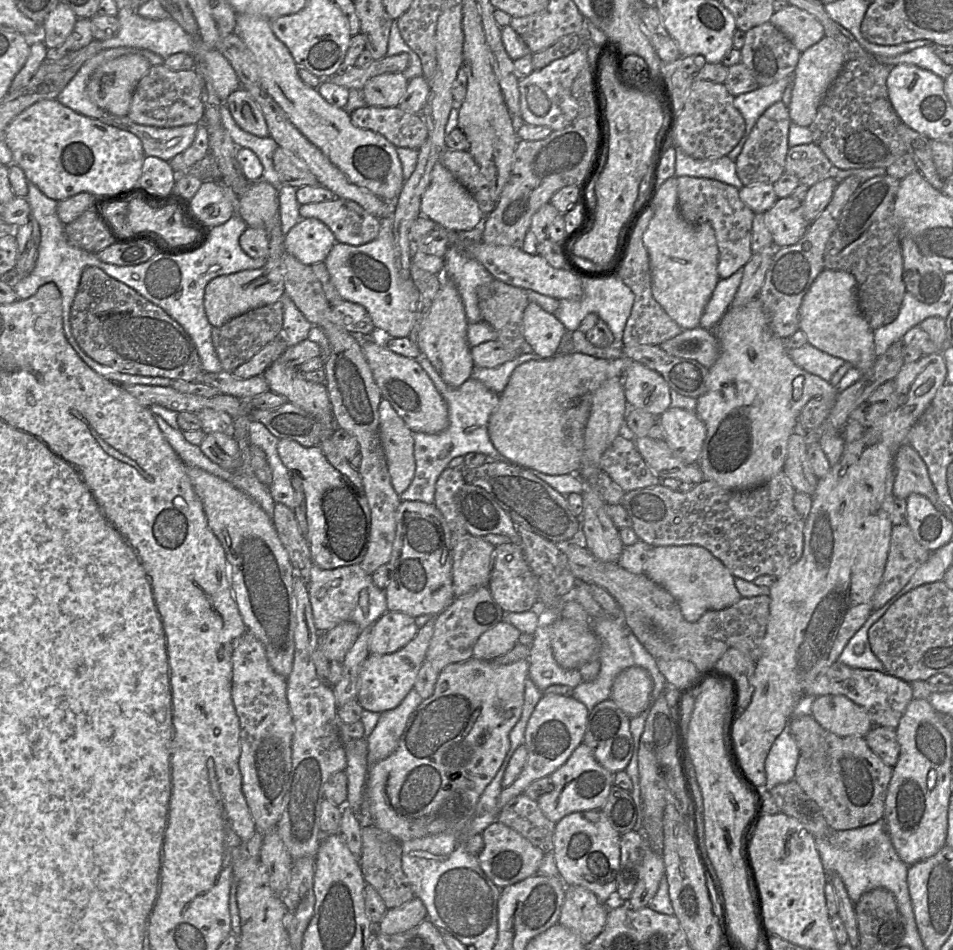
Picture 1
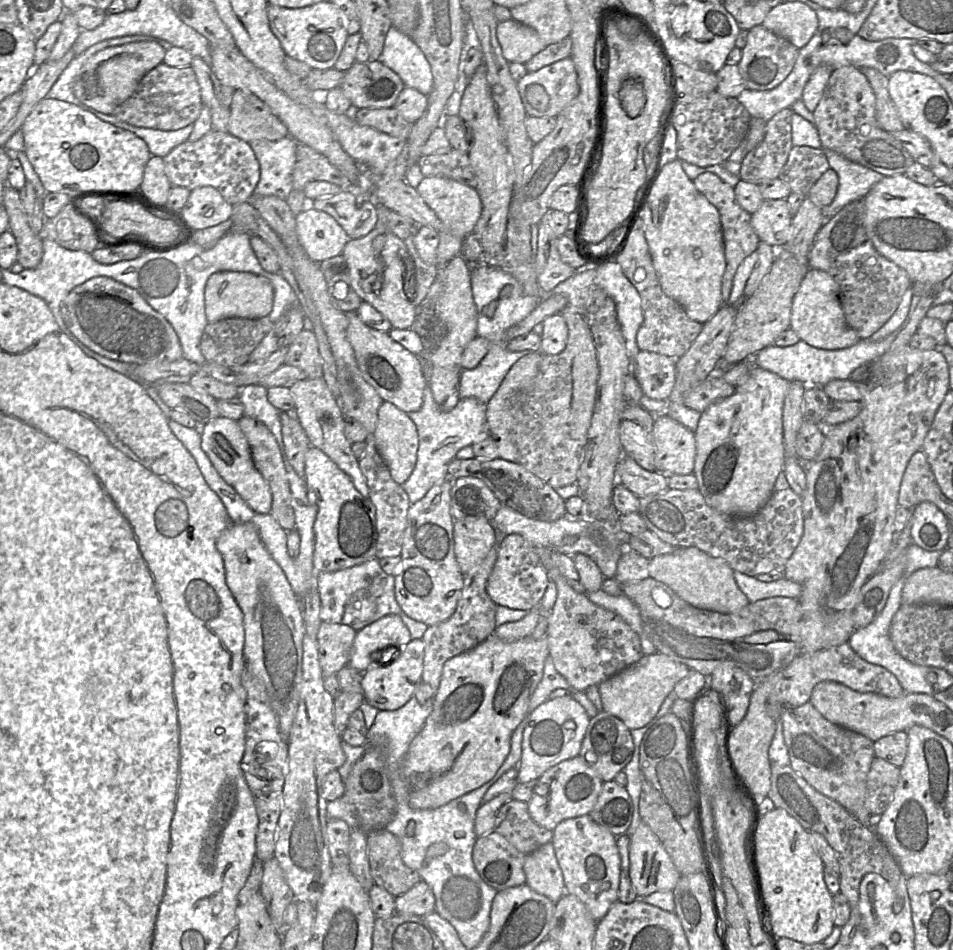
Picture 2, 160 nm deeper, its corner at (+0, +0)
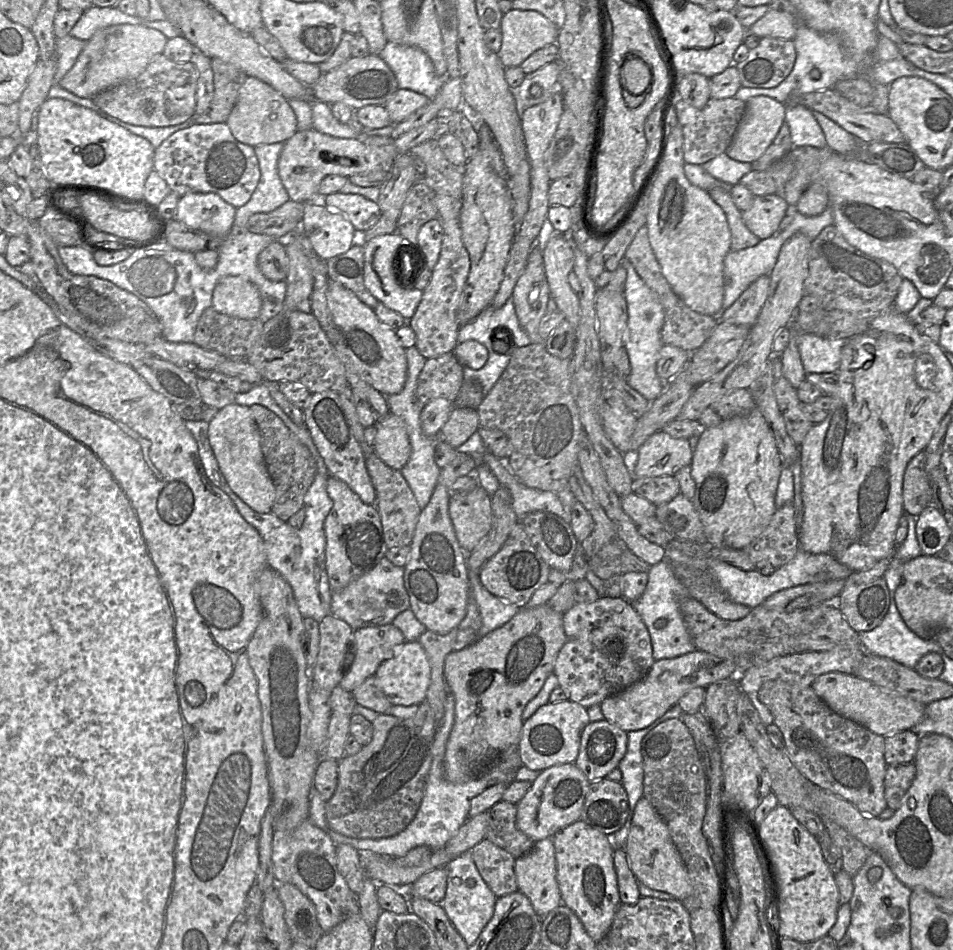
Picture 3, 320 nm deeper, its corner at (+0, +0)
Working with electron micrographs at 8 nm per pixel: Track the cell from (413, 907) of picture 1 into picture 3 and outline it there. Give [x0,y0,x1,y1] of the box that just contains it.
[403,867,447,904]

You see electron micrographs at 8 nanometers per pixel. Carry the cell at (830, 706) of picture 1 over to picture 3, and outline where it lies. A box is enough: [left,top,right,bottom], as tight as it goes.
[811,672,925,736]

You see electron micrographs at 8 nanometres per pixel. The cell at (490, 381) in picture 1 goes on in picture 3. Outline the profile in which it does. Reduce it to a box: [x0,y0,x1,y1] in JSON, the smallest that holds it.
[457,299,531,397]

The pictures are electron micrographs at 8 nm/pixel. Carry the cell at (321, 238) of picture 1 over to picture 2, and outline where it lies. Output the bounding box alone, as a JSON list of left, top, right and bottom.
[296,208,350,263]

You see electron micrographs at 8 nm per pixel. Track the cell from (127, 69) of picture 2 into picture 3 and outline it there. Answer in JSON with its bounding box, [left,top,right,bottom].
[60,24,168,99]

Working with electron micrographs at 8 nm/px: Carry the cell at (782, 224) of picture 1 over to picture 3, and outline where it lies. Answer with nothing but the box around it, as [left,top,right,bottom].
[742,194,789,240]

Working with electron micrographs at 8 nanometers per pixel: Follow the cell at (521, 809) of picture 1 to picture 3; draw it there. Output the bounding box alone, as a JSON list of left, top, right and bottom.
[486,800,535,859]

